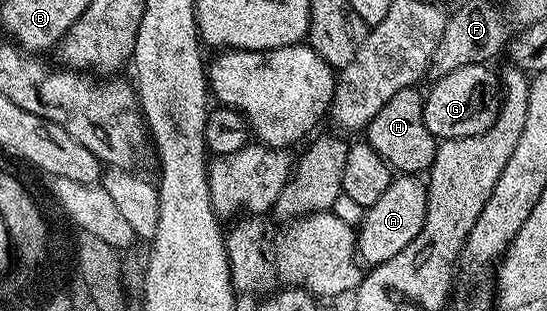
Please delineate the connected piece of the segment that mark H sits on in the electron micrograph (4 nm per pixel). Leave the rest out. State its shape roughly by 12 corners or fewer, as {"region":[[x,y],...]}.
{"region":[[423,91],[396,92],[364,131],[391,171],[429,171],[438,142]]}

